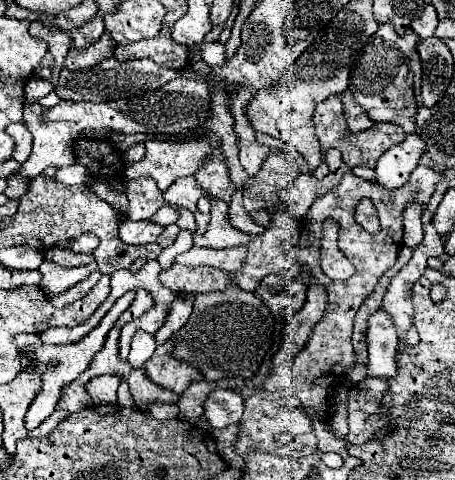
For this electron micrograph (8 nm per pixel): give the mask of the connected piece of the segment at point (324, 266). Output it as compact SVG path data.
M335 220L323 222L323 240L321 240L321 270L333 280L347 280L355 274L353 264L337 248L339 224Z

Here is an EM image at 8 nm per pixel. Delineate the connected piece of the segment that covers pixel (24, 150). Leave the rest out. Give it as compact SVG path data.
M15 122L11 126L7 126L7 134L15 140L15 148L13 148L13 160L17 162L25 162L25 158L31 154L33 136L29 134L29 130L23 126L23 122Z

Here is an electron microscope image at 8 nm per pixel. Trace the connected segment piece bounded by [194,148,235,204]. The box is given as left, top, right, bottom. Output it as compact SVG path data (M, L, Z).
M215 148L215 152L207 156L205 164L195 172L194 177L207 196L215 200L219 198L225 204L231 202L235 186L229 180L227 164L221 150Z

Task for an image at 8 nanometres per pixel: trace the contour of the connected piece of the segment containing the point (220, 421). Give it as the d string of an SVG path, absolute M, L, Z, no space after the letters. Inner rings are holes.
M233 390L211 392L205 400L205 418L209 428L221 430L229 424L237 424L243 412L243 398Z

